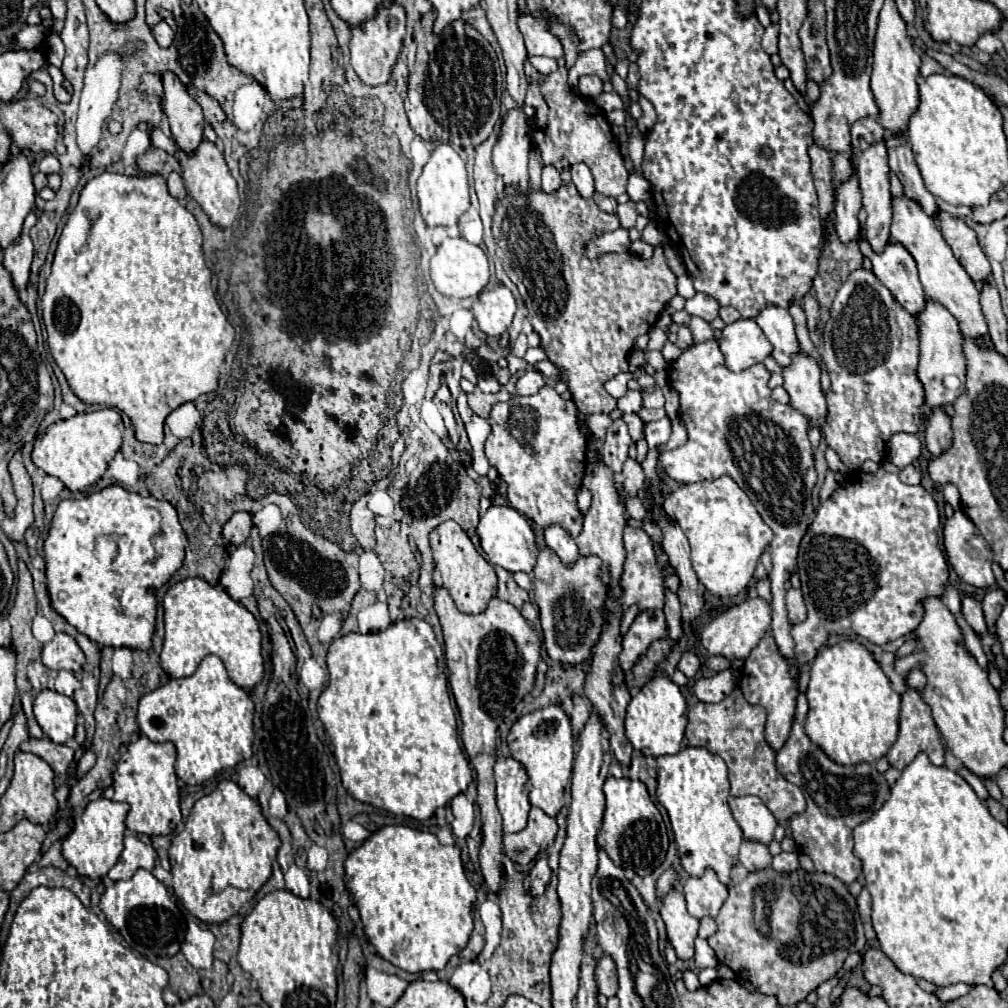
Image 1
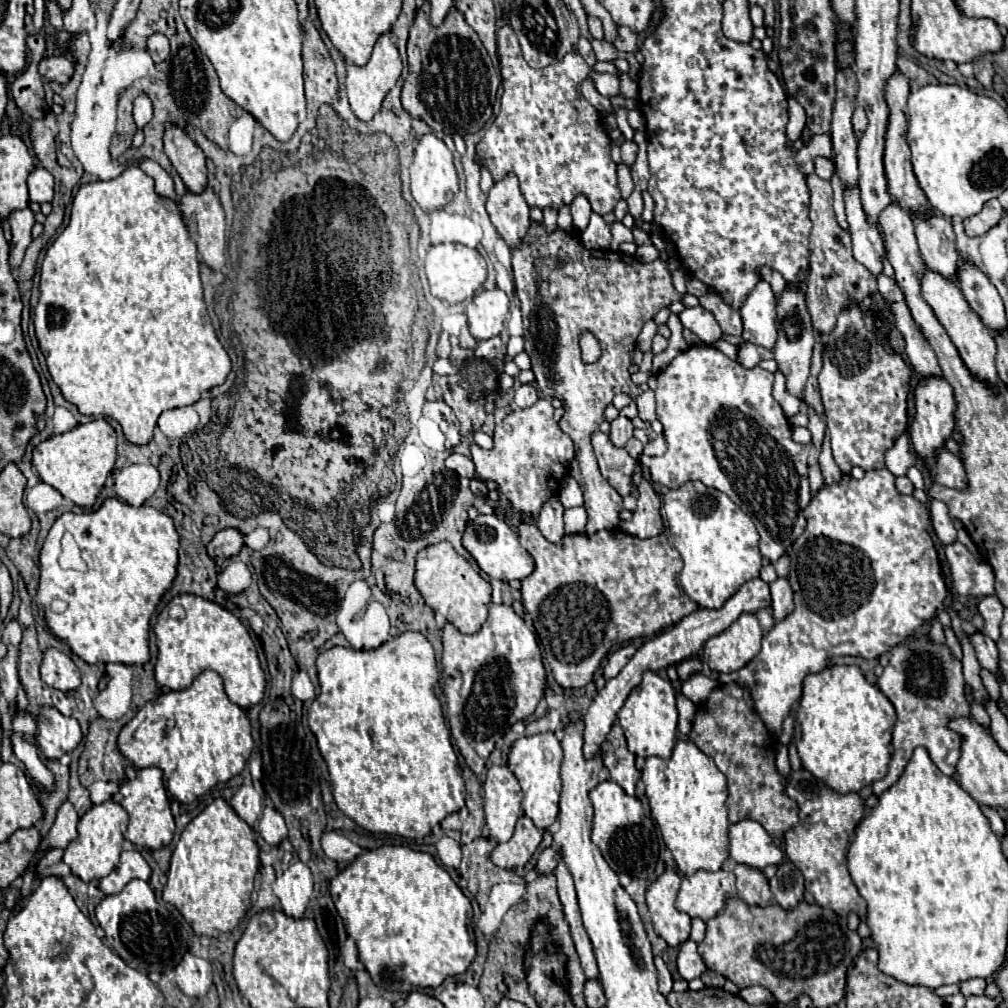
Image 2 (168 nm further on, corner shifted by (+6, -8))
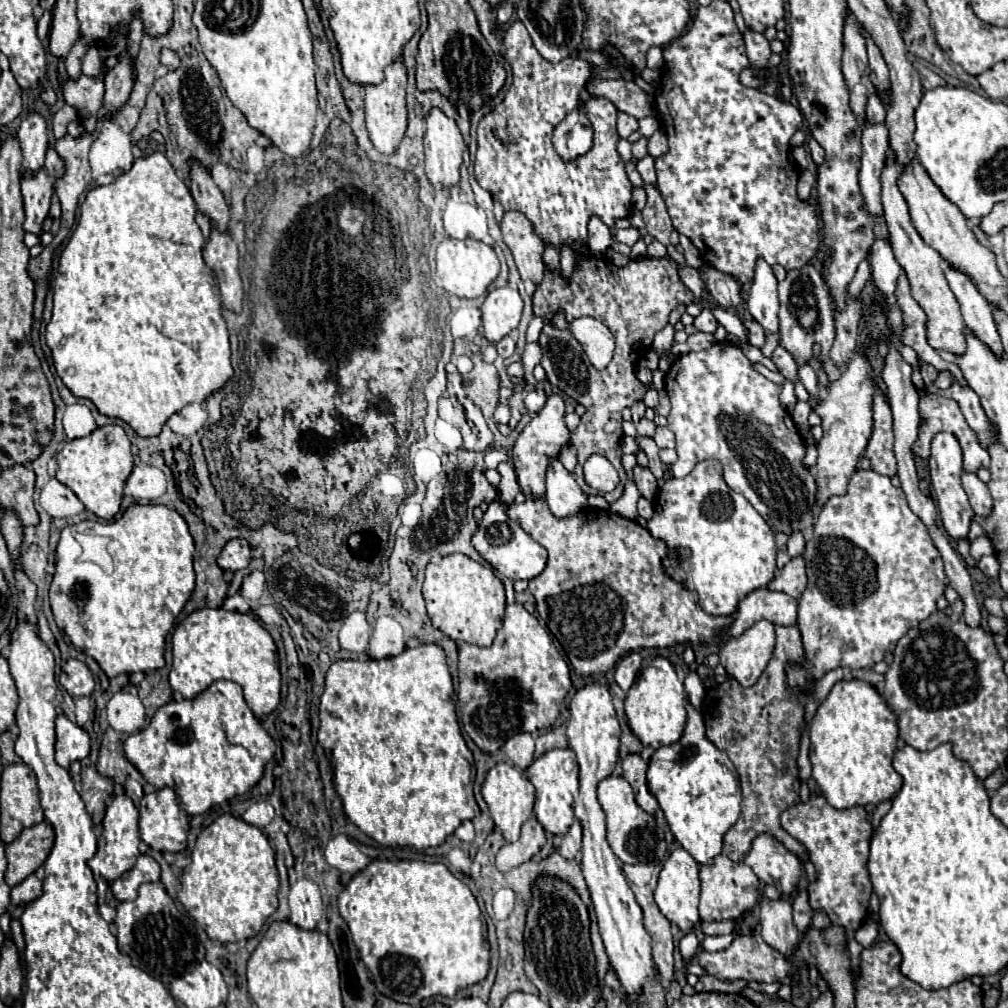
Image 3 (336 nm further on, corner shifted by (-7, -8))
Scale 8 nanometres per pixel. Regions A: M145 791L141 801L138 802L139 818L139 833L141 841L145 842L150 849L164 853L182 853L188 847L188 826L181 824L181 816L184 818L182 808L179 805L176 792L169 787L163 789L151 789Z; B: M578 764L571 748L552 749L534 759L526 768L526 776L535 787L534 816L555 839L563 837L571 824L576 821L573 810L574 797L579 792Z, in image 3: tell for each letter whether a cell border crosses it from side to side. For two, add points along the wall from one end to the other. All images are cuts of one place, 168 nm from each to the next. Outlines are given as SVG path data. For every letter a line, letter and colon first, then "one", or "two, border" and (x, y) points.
A: one
B: one

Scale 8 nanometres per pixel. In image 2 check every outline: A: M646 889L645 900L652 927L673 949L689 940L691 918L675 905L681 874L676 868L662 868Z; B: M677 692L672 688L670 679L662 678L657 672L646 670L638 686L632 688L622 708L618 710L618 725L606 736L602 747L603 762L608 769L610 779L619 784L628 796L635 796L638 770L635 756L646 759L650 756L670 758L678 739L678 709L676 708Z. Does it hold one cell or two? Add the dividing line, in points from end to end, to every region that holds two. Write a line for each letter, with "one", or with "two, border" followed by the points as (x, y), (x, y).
A: one
B: two, border (618, 724), (623, 731), (626, 746), (635, 755)

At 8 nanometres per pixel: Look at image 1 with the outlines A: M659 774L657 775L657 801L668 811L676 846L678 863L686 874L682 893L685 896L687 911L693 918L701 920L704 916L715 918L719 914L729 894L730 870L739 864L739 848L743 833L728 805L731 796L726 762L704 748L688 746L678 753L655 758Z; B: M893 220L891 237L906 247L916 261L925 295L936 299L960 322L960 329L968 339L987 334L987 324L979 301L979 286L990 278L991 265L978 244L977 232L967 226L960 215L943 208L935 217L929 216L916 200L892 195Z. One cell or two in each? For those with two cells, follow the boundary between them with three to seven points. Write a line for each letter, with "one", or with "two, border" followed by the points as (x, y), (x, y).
A: two, border (686, 876), (701, 876), (710, 868), (728, 886)
B: two, border (935, 217), (936, 225), (956, 260), (978, 286)

